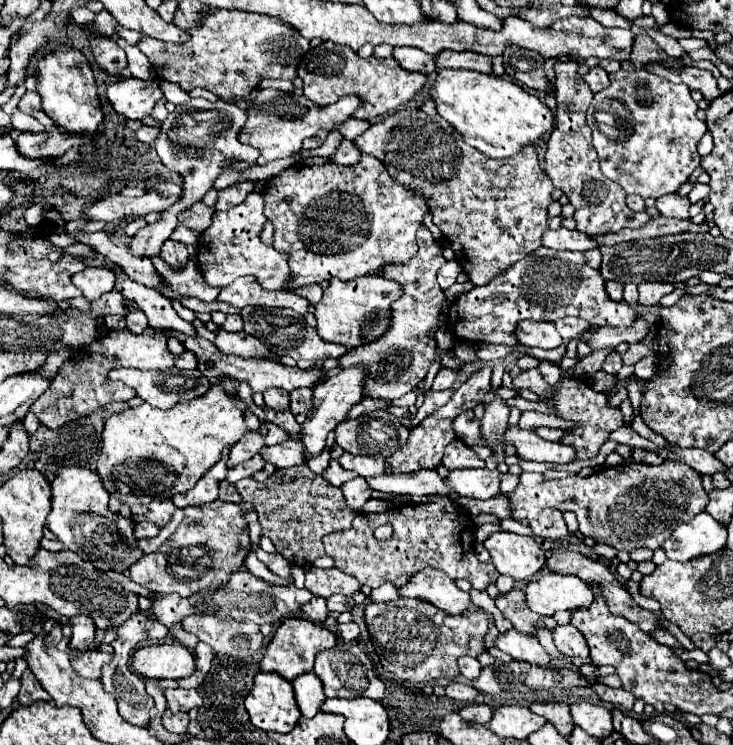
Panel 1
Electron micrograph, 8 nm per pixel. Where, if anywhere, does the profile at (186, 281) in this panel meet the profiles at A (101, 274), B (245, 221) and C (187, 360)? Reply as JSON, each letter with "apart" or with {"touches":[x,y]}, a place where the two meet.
{"A":"apart","B":{"touches":[202,276]},"C":"apart"}

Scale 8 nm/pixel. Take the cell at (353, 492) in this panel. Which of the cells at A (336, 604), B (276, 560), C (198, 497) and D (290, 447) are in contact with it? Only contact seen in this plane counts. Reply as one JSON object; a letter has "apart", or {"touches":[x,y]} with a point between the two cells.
{"A":"apart","B":"apart","C":"apart","D":"apart"}

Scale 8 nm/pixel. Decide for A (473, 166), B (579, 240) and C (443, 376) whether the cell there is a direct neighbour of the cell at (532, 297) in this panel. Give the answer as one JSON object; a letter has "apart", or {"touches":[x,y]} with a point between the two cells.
{"A":{"touches":[508,267]},"B":{"touches":[562,250]},"C":"apart"}

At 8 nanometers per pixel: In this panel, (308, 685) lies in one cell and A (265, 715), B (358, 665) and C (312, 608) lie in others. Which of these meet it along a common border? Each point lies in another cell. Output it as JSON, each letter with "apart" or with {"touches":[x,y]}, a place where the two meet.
{"A":{"touches":[295,699]},"B":{"touches":[322,683]},"C":"apart"}

